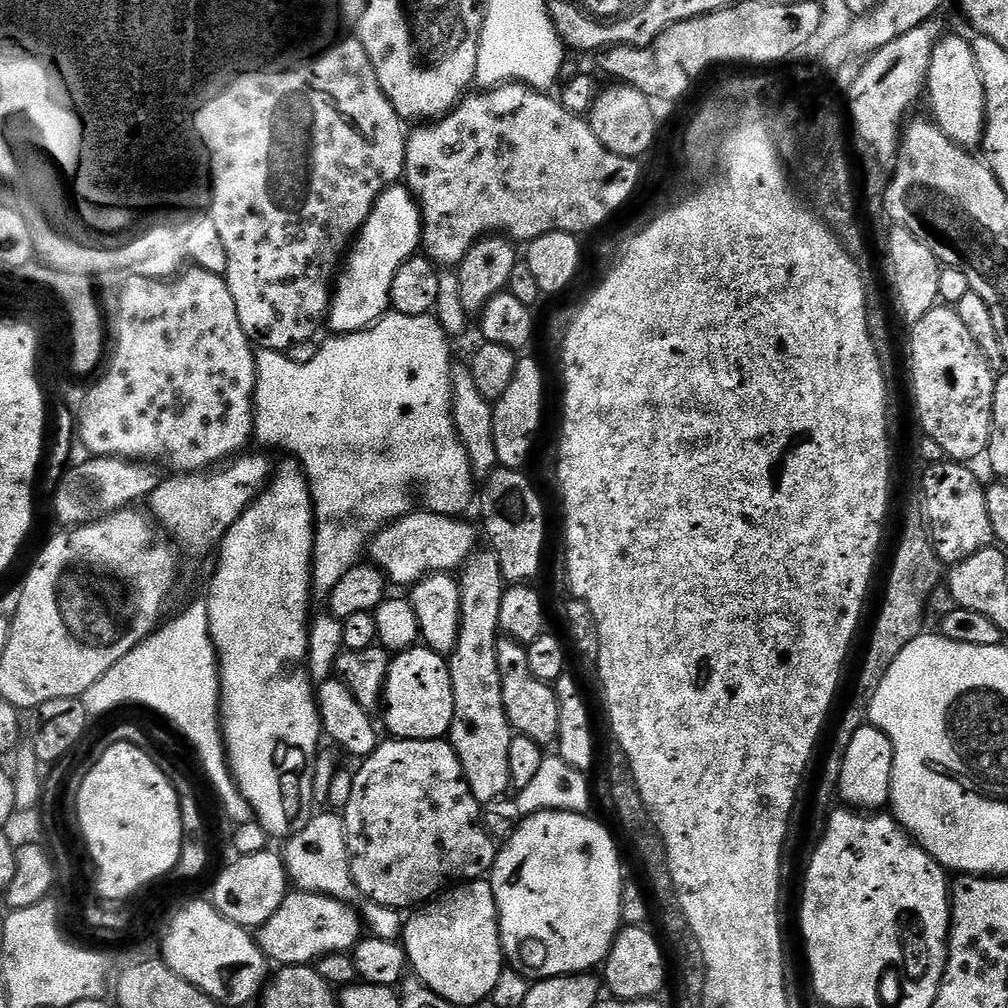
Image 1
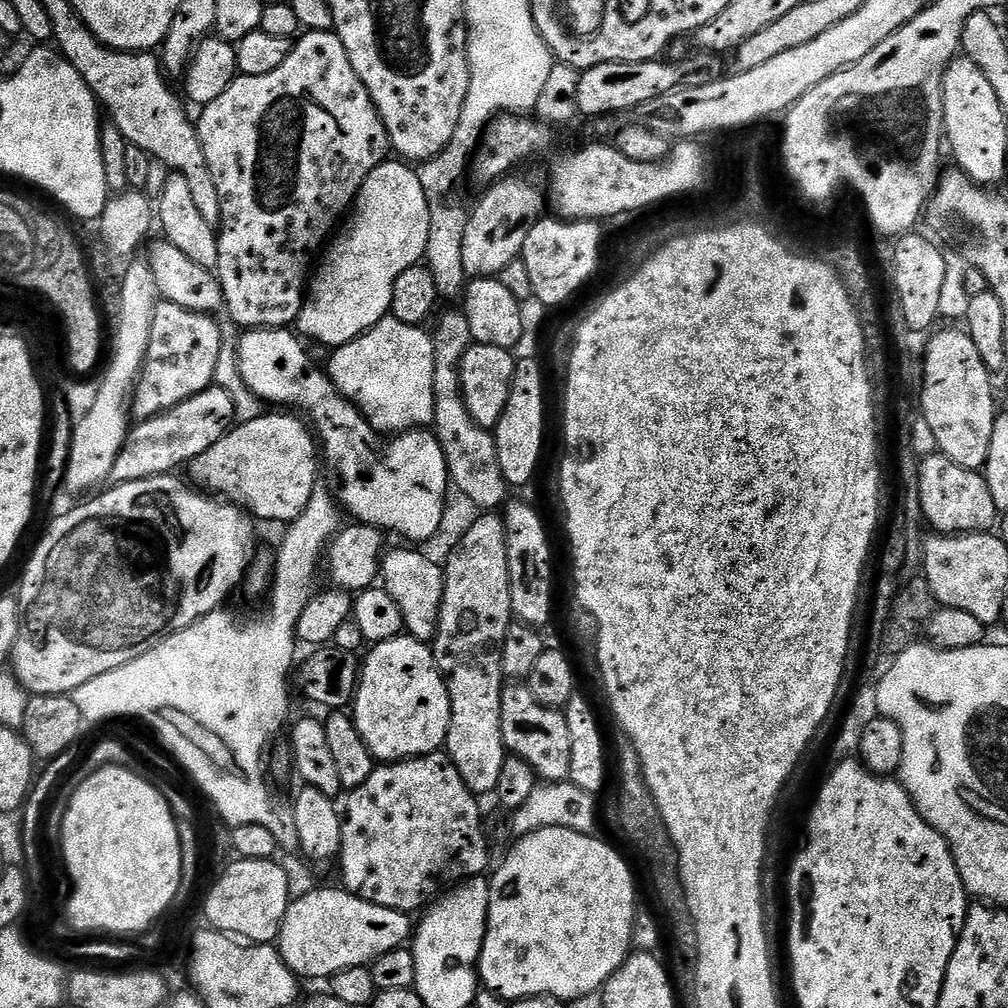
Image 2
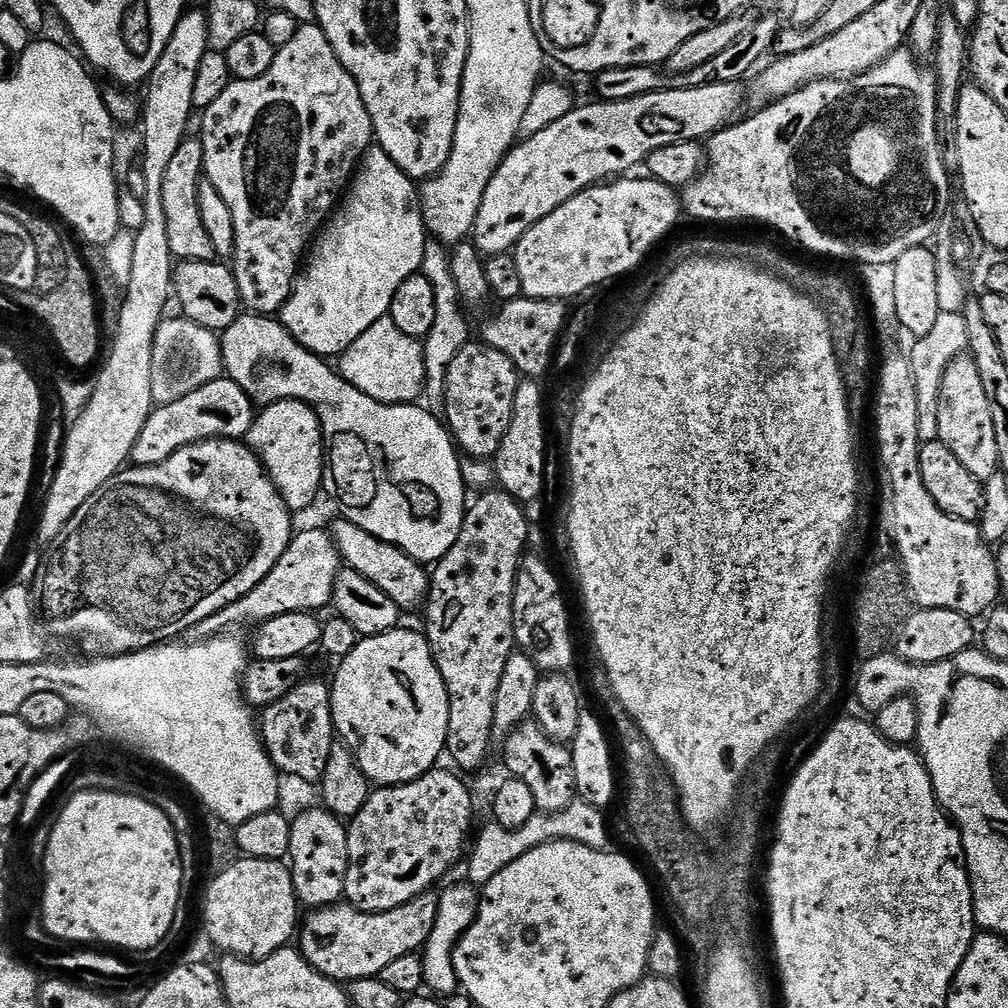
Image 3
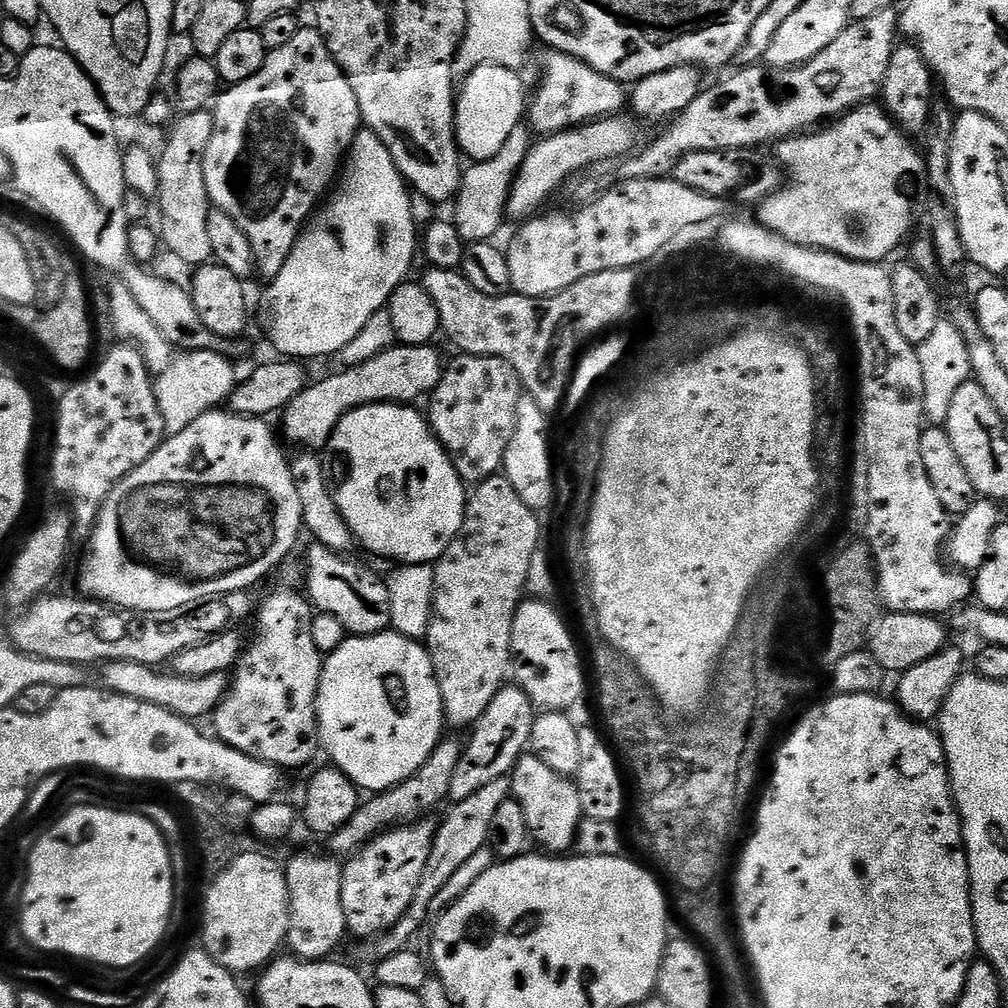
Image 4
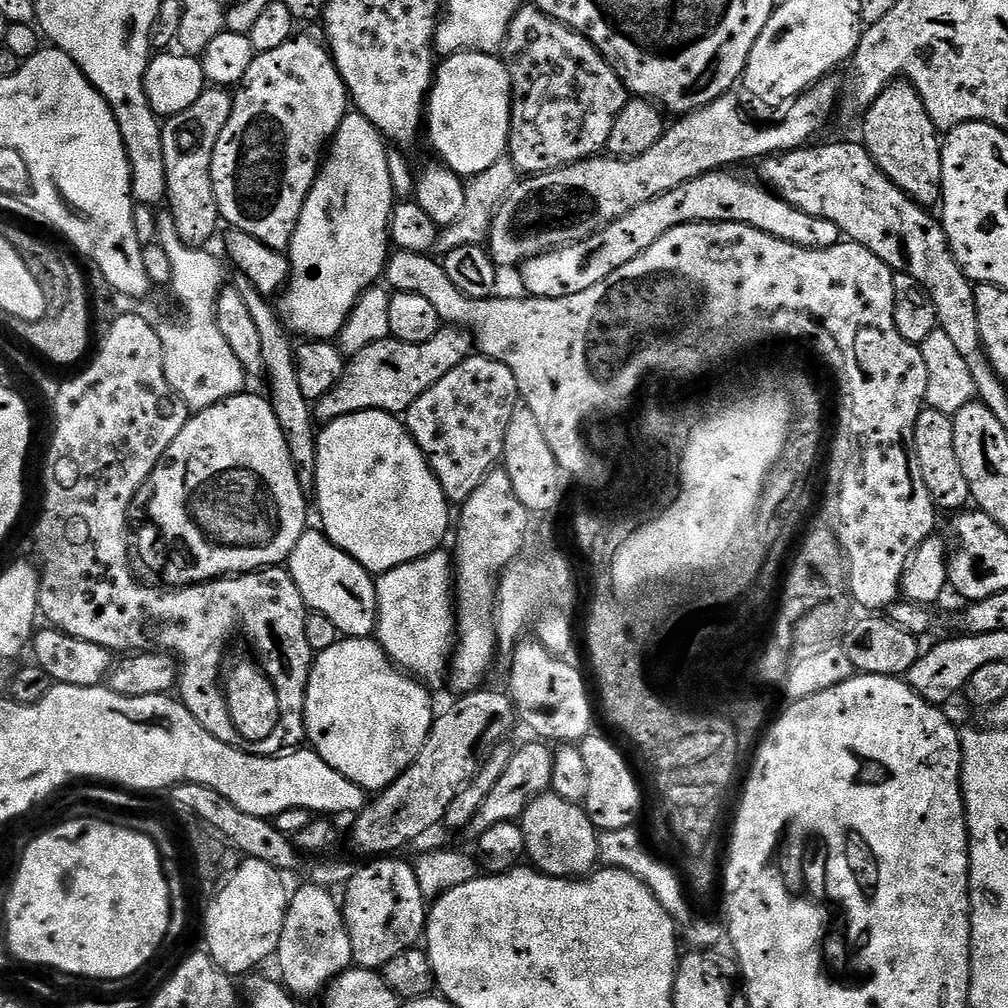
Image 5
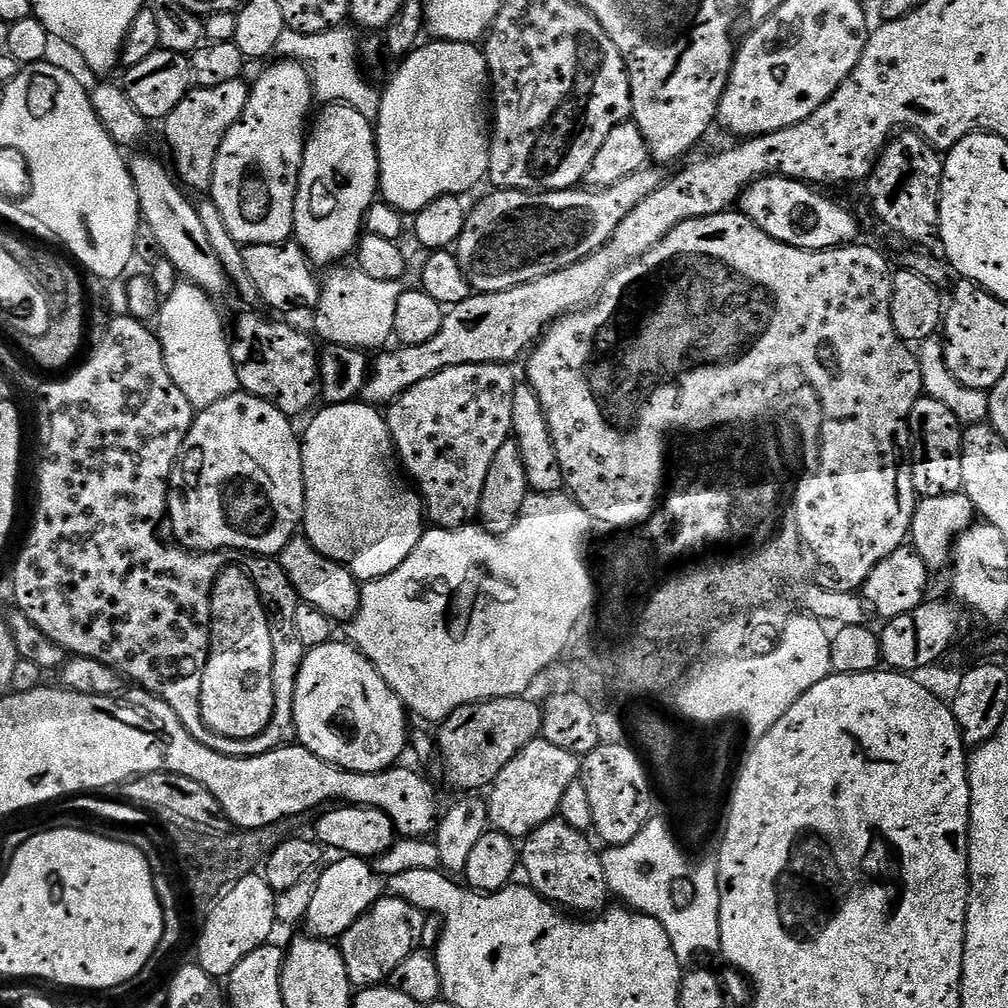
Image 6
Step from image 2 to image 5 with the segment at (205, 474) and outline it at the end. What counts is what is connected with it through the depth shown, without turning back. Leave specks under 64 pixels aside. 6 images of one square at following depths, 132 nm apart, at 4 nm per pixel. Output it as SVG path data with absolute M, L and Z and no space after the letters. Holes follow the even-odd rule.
M441 326L438 334L430 342L402 342L387 338L358 350L356 355L345 363L344 373L339 382L325 396L315 401L314 416L324 426L343 416L355 416L357 412L407 412L434 382L442 382L454 366L473 355L474 341L463 327Z

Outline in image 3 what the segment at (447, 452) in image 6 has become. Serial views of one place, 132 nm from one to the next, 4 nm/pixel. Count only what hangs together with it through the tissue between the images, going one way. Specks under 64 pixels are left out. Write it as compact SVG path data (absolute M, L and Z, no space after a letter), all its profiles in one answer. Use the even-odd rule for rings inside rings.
M469 342L446 370L446 398L443 423L452 433L453 441L465 457L491 461L510 430L510 418L514 414L514 394L518 394L521 375L514 362L498 350L483 342Z

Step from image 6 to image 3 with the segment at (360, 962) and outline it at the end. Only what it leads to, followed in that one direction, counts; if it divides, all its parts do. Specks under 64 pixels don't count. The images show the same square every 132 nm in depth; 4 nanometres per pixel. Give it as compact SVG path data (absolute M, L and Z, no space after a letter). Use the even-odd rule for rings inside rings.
M440 771L428 772L414 782L380 786L369 791L366 806L362 806L362 810L351 817L347 825L348 865L344 879L344 900L353 908L363 912L385 912L400 908L423 892L435 889L435 884L460 859L460 863L465 859L473 831L472 796L467 786L455 776L455 771Z

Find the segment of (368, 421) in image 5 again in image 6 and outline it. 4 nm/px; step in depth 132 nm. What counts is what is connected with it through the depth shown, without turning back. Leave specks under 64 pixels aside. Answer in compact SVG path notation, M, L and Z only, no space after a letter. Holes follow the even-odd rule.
M363 402L330 404L321 407L311 419L312 418L313 420L308 424L308 429L302 432L302 447L300 450L302 454L302 466L304 467L303 535L321 554L323 554L323 556L330 558L334 562L338 562L343 568L348 568L350 574L356 577L357 581L367 582L369 580L382 578L386 574L398 570L398 566L402 566L402 562L406 562L406 558L410 558L414 546L418 546L418 542L424 537L426 531L426 513L419 495L417 495L411 487L408 489L407 486L396 477L396 468L398 472L398 457L395 448L392 446L392 435L388 429L387 419L382 415L379 407Z

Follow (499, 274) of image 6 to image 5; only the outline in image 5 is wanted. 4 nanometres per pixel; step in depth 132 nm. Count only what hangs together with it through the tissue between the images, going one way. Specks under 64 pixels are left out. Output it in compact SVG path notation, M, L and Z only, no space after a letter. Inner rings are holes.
M836 74L823 76L814 87L791 101L787 109L789 112L777 124L751 124L744 117L739 102L734 98L735 95L729 94L710 102L704 108L673 119L665 127L662 138L658 138L658 142L654 142L654 146L650 146L646 154L625 160L607 154L597 154L558 170L532 174L521 179L493 215L486 241L488 254L493 263L501 269L515 269L530 258L538 258L542 254L554 251L555 248L565 248L590 238L595 232L601 232L607 224L622 219L627 212L634 210L634 206L642 206L642 202L658 198L658 194L666 194L666 190L674 190L674 186L690 182L690 178L698 178L707 172L719 172L729 166L740 166L736 164L742 163L743 160L756 162L766 156L805 147L817 139L815 136L823 130L828 115L834 112L841 99L842 80L838 77Z

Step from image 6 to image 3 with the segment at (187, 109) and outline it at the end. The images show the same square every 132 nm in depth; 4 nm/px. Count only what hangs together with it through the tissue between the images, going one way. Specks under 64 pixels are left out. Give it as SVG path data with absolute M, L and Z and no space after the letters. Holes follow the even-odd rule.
M185 138L182 146L162 178L162 207L166 209L166 230L170 233L170 250L177 261L216 260L214 246L210 246L210 234L202 226L202 214L198 214L198 186L204 176L203 139Z

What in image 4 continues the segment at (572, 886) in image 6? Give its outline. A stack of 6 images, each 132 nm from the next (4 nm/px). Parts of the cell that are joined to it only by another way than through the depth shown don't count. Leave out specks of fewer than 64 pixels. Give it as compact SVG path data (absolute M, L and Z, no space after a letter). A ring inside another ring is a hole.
M535 754L521 756L520 761L512 768L510 779L512 796L526 814L529 837L535 843L537 840L544 847L541 849L545 853L567 853L575 845L576 833L580 831L580 822L585 817L575 779L560 776L550 770L550 766L546 766L546 762L542 762L542 758Z

